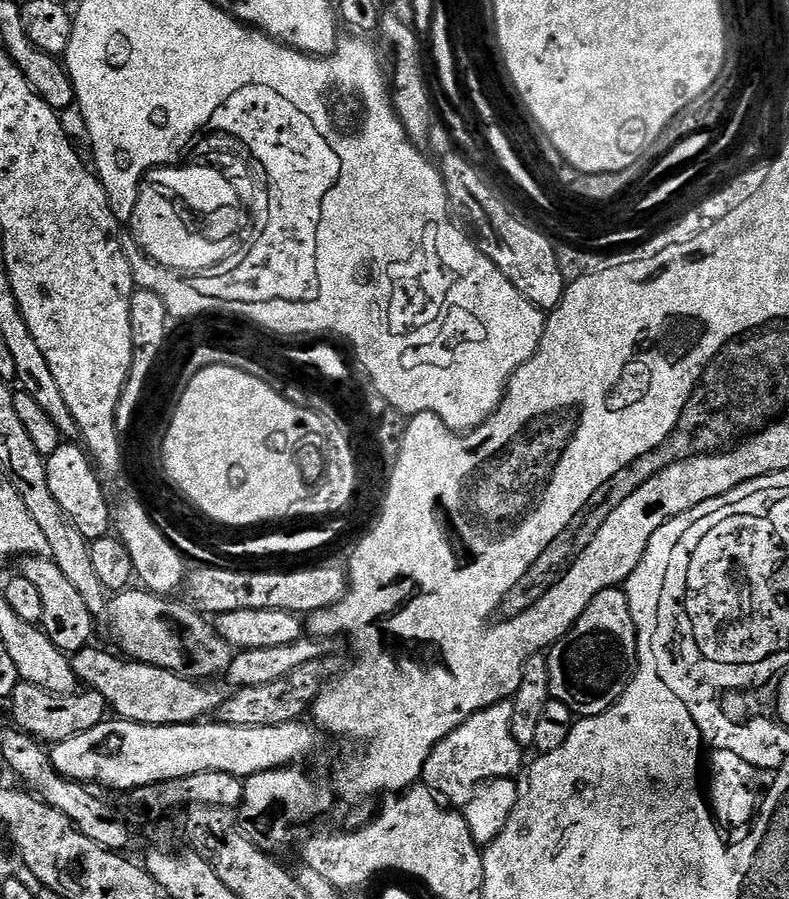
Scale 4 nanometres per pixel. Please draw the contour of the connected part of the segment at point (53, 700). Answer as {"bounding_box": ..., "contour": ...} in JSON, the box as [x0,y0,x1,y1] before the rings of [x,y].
{"bounding_box":[10,682,106,746],"contour":[[[20,682],[17,683],[16,688],[12,692],[10,703],[12,703],[11,723],[19,728],[21,732],[28,733],[28,735],[48,746],[58,743],[59,740],[74,738],[74,734],[82,734],[82,730],[90,730],[94,726],[103,724],[106,719],[106,705],[102,694],[91,690],[80,690],[73,695],[61,698],[33,684]]]}

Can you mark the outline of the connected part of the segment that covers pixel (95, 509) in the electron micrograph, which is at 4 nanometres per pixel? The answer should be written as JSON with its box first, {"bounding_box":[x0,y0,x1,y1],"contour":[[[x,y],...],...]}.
{"bounding_box":[46,443,112,542],"contour":[[[61,443],[60,448],[54,450],[54,454],[46,457],[46,482],[50,482],[50,494],[54,494],[58,506],[66,510],[70,522],[78,526],[79,532],[89,542],[109,535],[112,527],[110,500],[104,497],[104,488],[100,485],[99,478],[101,479],[87,451],[79,443]]]}

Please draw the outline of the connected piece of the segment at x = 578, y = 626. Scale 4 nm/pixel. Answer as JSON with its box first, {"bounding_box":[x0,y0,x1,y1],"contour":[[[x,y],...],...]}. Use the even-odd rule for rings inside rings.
{"bounding_box":[546,588,636,717],"contour":[[[607,588],[582,610],[578,622],[546,652],[550,680],[549,697],[569,708],[573,717],[602,714],[628,685],[636,658],[636,627],[627,591]]]}

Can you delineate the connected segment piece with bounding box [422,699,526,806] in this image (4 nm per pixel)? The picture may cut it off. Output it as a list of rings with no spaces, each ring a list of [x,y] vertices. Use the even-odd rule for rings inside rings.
[[[506,699],[486,710],[478,710],[473,716],[466,718],[462,726],[446,734],[442,742],[434,746],[430,758],[426,758],[422,777],[423,787],[436,793],[441,801],[449,805],[464,806],[471,800],[477,788],[488,780],[519,777],[520,767],[522,767],[521,772],[525,767],[526,752],[512,733],[513,714],[512,701]]]

